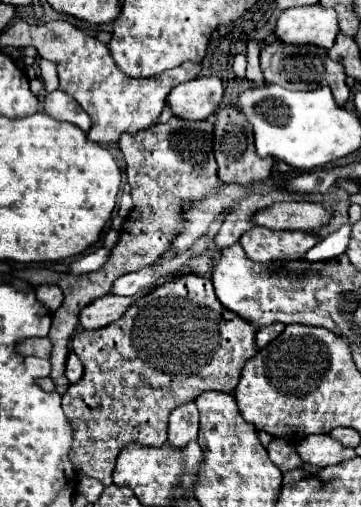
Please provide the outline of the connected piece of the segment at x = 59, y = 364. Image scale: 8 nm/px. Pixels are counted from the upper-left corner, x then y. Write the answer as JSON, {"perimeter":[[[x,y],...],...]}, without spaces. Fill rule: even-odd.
{"perimeter":[[[170,117],[164,125],[154,125],[150,129],[138,131],[136,135],[122,135],[118,141],[128,169],[128,185],[132,187],[130,195],[134,199],[134,209],[126,217],[120,241],[112,249],[106,265],[98,271],[84,273],[84,275],[70,275],[70,273],[26,273],[24,279],[30,285],[44,285],[52,283],[58,285],[64,291],[64,303],[54,313],[52,329],[50,329],[50,341],[52,341],[52,381],[56,385],[58,393],[64,393],[68,389],[68,379],[64,375],[64,365],[68,357],[68,339],[76,331],[78,325],[78,313],[82,307],[90,305],[98,297],[104,297],[110,293],[112,283],[132,271],[140,271],[144,265],[152,265],[158,257],[162,257],[172,237],[178,235],[180,229],[180,201],[200,201],[216,193],[220,179],[216,175],[216,161],[212,151],[212,129],[214,119],[210,121],[186,121],[178,117]]]}

